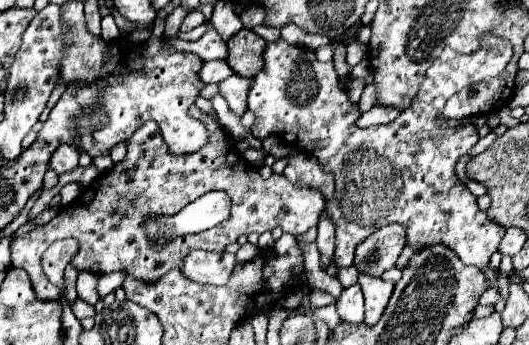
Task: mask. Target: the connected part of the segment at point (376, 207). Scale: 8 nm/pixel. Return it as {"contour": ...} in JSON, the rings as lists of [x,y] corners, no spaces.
{"contour":[[[485,32],[485,36],[481,36],[477,52],[469,56],[445,48],[439,60],[433,62],[433,66],[427,70],[427,76],[415,98],[415,110],[429,112],[429,116],[425,116],[423,112],[411,112],[409,108],[403,110],[397,120],[385,126],[359,128],[355,124],[361,116],[359,106],[347,100],[347,92],[339,86],[339,76],[333,68],[333,62],[317,62],[311,48],[293,46],[285,40],[267,44],[265,68],[253,78],[253,86],[249,90],[249,110],[255,114],[253,136],[259,140],[265,140],[267,136],[279,136],[289,146],[313,154],[321,168],[335,176],[335,194],[333,200],[325,202],[325,214],[333,220],[337,230],[335,258],[339,268],[351,266],[355,246],[371,236],[379,226],[391,222],[397,222],[407,230],[407,246],[411,246],[415,252],[421,252],[423,248],[429,248],[433,244],[445,244],[453,252],[457,252],[463,264],[477,266],[479,270],[485,270],[489,266],[489,258],[499,248],[505,228],[493,224],[493,220],[487,218],[487,214],[478,208],[476,198],[457,180],[455,174],[455,164],[459,156],[465,156],[471,150],[471,146],[479,140],[479,134],[473,124],[445,120],[441,116],[441,108],[443,102],[447,102],[459,90],[479,80],[501,74],[503,68],[509,64],[511,56],[513,46],[509,44],[509,40],[493,36],[491,32]]]}

